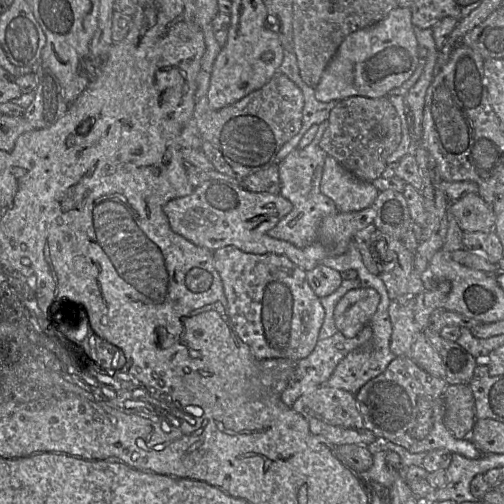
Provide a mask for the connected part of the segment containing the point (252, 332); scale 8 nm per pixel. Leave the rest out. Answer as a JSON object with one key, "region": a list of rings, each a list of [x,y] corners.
{"region":[[[224,246],[212,251],[212,258],[221,278],[230,320],[240,339],[250,347],[255,359],[286,358],[299,361],[313,351],[319,340],[324,308],[311,289],[304,270],[285,256],[245,253],[234,246]]]}

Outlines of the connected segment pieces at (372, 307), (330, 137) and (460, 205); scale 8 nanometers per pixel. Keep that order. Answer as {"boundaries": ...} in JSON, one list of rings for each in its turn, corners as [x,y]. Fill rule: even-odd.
{"boundaries":[[[[373,288],[348,291],[334,309],[337,330],[346,338],[354,338],[371,323],[380,303],[380,295]]],[[[389,97],[380,99],[348,98],[338,102],[328,119],[328,128],[320,142],[320,147],[328,157],[335,159],[344,168],[362,181],[372,183],[382,177],[388,157],[401,142],[401,123],[398,114],[392,107]]],[[[467,194],[451,202],[449,207],[463,232],[494,231],[493,207],[478,194]]]]}

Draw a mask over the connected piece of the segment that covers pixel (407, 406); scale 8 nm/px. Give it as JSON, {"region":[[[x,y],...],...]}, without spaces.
{"region":[[[402,356],[395,358],[383,373],[369,380],[355,394],[355,397],[365,427],[377,438],[400,445],[410,453],[427,453],[432,450],[446,449],[452,454],[477,459],[483,453],[474,446],[470,436],[464,439],[455,438],[445,426],[444,420],[434,420],[432,430],[424,439],[417,440],[410,436],[410,430],[416,425],[418,397],[444,398],[447,385],[445,379],[433,377],[410,358]]]}

